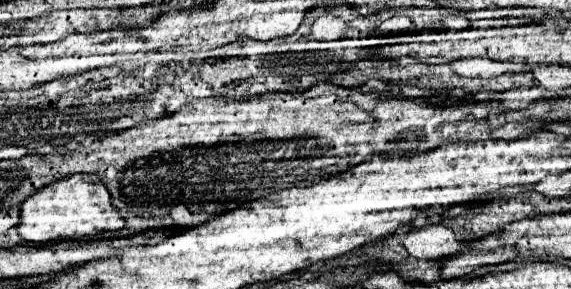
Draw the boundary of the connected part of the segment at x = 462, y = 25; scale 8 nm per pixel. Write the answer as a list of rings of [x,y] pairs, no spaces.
[[[460,16],[448,17],[442,24],[451,31],[457,31],[470,27],[471,23],[466,19]]]

